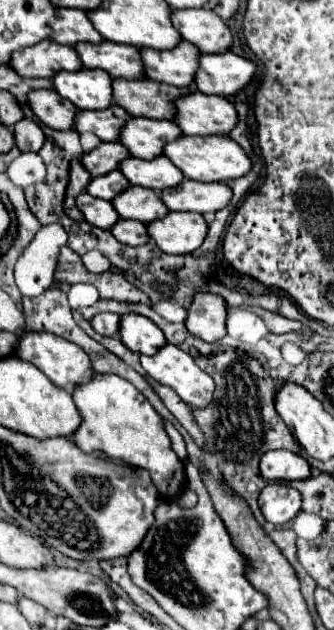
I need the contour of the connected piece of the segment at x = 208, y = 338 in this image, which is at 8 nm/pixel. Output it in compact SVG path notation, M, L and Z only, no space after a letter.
M198 292L188 308L186 328L204 342L218 342L226 336L226 302L218 294Z

